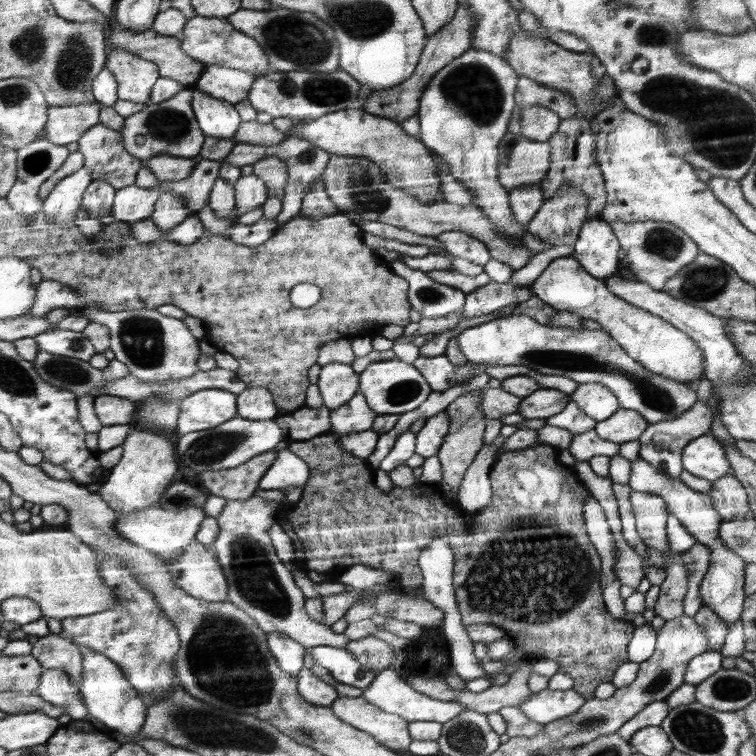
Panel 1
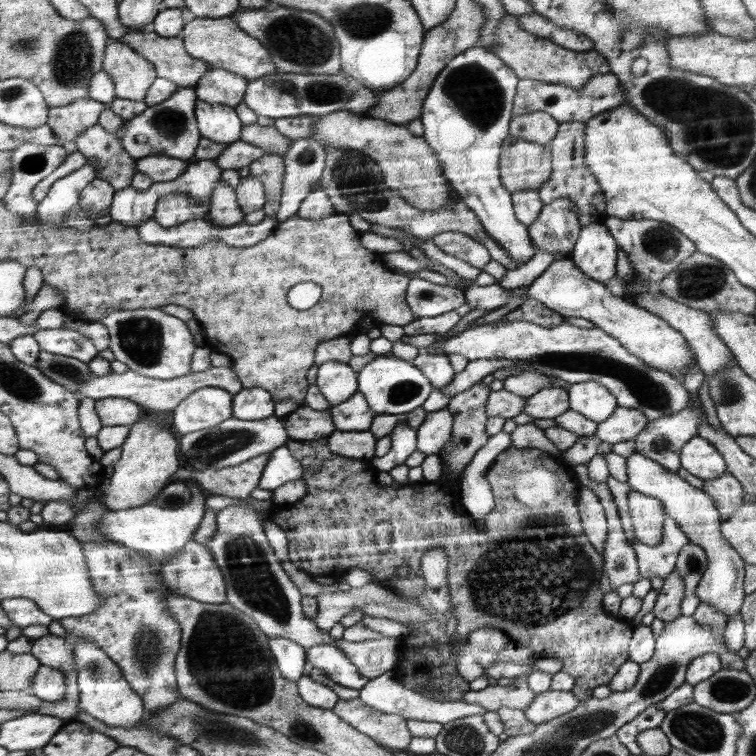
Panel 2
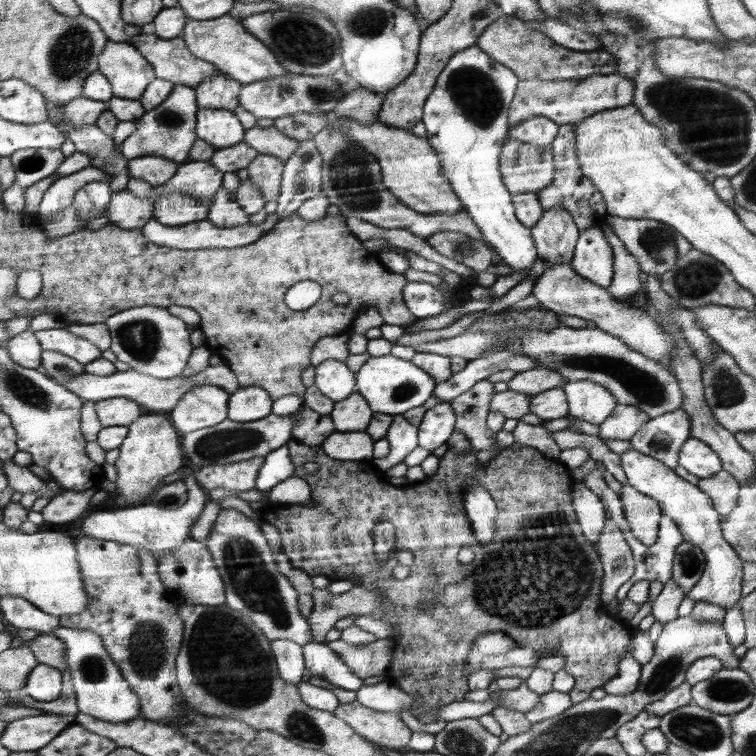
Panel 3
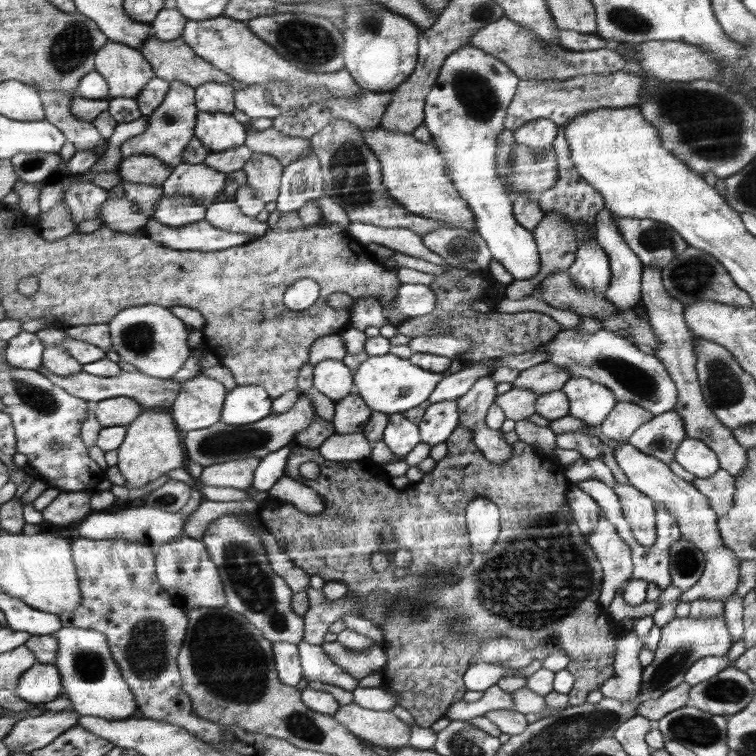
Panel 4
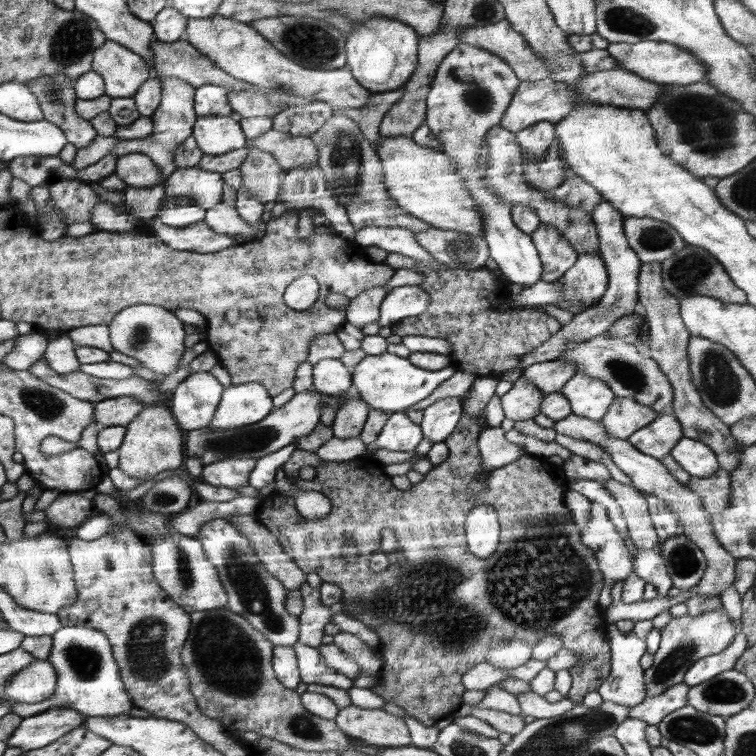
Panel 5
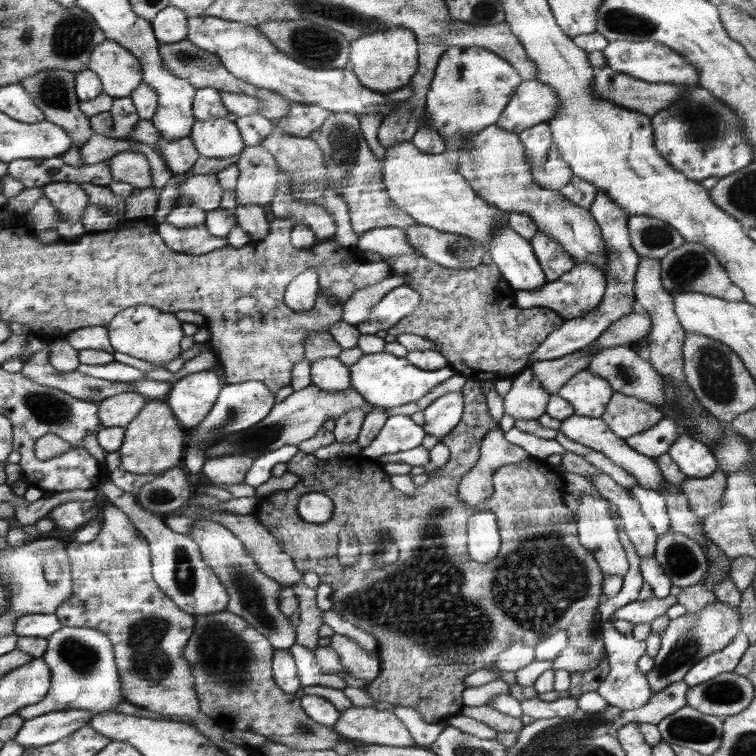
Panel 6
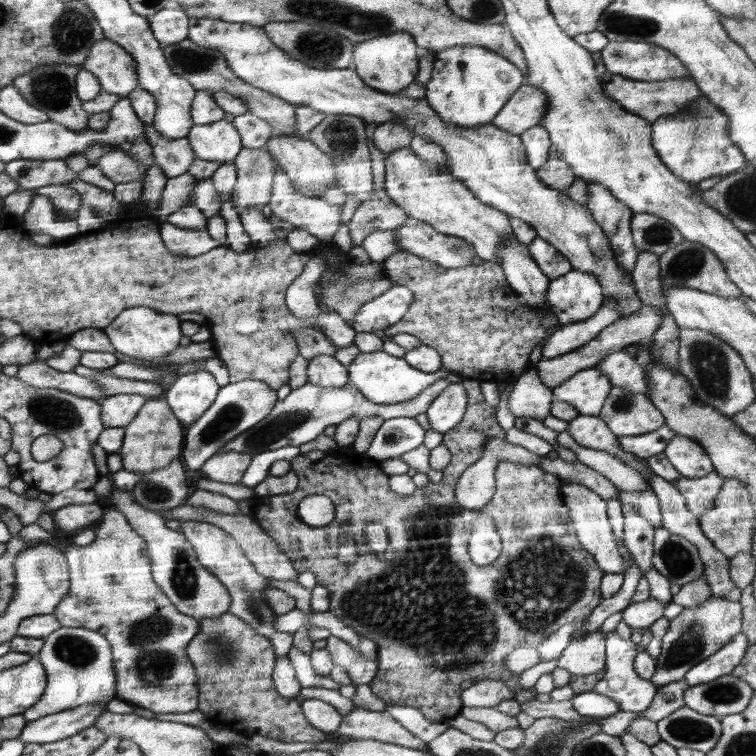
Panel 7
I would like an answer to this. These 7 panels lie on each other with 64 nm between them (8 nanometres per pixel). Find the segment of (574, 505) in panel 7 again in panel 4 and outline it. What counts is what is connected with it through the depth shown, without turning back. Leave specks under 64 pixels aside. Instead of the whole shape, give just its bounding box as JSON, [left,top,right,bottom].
[585,510,633,607]

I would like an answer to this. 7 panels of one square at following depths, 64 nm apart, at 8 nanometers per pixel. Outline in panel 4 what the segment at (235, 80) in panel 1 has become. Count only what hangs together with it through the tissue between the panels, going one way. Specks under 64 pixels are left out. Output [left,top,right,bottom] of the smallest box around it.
[197,82,238,113]

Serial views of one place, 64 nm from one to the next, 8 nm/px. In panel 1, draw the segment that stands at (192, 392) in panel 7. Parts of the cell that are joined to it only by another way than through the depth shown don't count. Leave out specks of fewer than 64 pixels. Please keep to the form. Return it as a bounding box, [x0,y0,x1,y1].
[178,388,238,435]

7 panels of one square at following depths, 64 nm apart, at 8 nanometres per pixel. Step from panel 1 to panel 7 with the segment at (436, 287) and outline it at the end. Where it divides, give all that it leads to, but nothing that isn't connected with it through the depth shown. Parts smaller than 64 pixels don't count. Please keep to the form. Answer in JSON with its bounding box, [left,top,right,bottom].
[349,285,414,332]

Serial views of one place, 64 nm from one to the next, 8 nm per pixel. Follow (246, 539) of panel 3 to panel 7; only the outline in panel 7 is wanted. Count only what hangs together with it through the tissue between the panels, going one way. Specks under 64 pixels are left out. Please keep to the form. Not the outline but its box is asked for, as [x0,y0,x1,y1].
[180,520,293,658]

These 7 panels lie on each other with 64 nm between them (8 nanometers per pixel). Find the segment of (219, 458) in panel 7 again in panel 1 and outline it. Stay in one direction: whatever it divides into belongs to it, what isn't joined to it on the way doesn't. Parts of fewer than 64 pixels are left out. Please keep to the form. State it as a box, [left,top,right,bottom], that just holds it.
[198,450,276,500]

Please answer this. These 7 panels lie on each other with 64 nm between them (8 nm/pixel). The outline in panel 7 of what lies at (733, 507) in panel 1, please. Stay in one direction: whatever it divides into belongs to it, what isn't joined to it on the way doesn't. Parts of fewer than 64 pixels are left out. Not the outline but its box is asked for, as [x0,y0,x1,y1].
[674,471,725,515]

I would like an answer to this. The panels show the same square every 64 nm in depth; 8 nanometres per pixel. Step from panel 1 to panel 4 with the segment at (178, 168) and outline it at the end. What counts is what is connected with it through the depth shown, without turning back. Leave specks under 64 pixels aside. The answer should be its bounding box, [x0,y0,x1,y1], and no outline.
[120,155,175,187]

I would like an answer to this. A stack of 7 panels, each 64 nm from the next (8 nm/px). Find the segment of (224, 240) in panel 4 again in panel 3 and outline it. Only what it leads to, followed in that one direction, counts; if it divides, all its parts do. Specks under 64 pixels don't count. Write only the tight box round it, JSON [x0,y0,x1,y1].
[144,213,279,249]

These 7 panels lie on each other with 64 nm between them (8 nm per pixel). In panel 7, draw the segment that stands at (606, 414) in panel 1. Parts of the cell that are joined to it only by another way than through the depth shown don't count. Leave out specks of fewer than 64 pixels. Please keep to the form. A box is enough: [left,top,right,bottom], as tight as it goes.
[551,366,612,416]

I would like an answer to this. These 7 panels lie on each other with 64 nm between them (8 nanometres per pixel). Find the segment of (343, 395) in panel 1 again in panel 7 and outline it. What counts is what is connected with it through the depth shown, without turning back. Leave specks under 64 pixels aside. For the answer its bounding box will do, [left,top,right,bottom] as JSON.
[308,356,348,388]

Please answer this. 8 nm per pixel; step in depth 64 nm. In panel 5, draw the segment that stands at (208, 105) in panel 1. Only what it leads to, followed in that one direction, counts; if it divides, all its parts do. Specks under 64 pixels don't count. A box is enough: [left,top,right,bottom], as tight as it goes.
[194,116,248,156]

